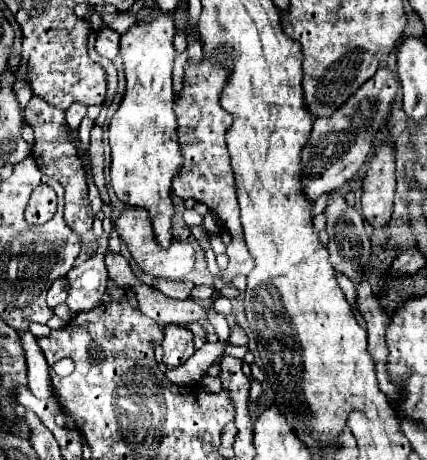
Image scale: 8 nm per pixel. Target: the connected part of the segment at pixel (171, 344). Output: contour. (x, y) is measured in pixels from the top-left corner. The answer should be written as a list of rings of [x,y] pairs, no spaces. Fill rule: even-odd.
[[[168,325],[164,329],[162,349],[164,349],[162,363],[168,369],[174,369],[174,367],[182,365],[194,353],[192,333],[186,327],[180,327],[180,325]]]

